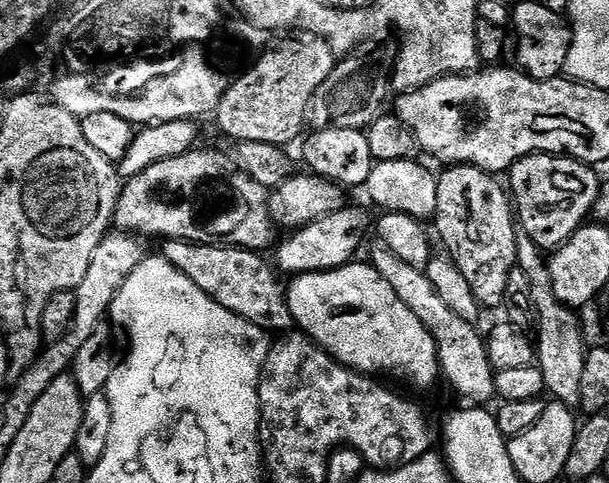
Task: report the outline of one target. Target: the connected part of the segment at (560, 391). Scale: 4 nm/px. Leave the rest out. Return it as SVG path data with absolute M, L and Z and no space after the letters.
M525 232L517 233L517 263L527 274L535 309L535 364L541 369L546 393L554 401L570 406L580 405L579 382L583 379L583 362L587 351L585 332L574 309L560 304L553 289L553 279L543 250Z

